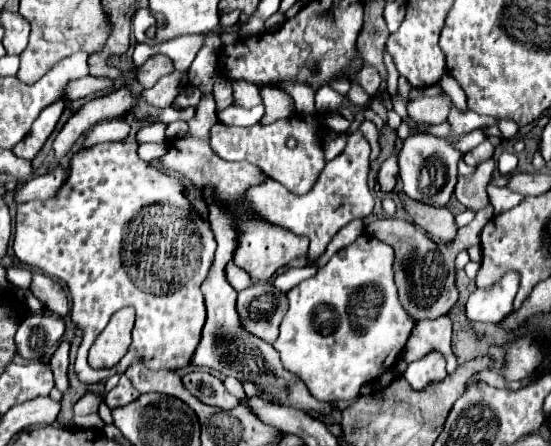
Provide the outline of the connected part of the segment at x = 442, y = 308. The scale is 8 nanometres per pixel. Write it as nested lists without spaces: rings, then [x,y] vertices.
[[[492,208],[478,210],[474,219],[464,228],[458,229],[458,236],[452,244],[436,244],[428,236],[416,230],[414,224],[400,220],[400,218],[384,218],[374,220],[368,226],[368,232],[382,242],[390,244],[396,252],[394,260],[394,282],[398,284],[398,296],[402,306],[406,306],[406,312],[410,312],[410,318],[416,322],[420,320],[434,320],[452,310],[452,306],[458,300],[458,290],[454,286],[454,260],[458,252],[467,250],[470,246],[480,243],[480,232],[482,226],[492,218]]]

